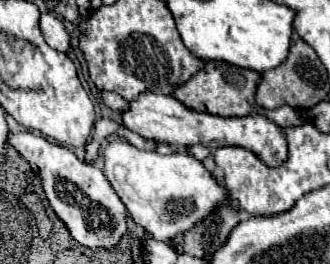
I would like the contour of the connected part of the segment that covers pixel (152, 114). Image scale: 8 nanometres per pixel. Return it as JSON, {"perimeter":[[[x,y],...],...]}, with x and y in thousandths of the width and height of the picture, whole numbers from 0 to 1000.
{"perimeter":[[[427,352],[415,383],[391,390],[391,420],[373,436],[373,466],[385,489],[421,504],[439,527],[464,527],[506,549],[615,549],[627,564],[664,557],[736,557],[773,580],[809,633],[845,633],[870,610],[870,527],[858,489],[809,451],[803,436],[755,436],[755,443],[658,443],[639,428],[609,428],[561,405],[530,367]]]}

